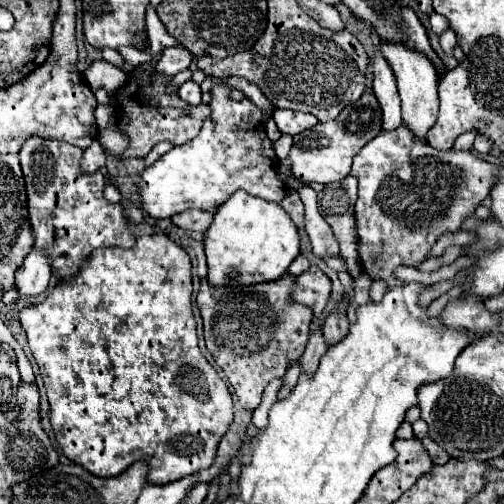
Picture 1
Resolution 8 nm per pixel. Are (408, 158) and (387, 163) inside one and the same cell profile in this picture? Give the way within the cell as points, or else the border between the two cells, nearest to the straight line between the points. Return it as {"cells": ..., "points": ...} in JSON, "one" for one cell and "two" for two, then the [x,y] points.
{"cells":"one","points":[[397,161]]}

